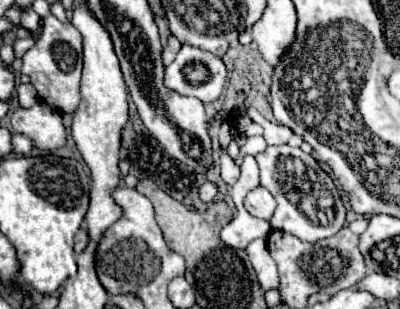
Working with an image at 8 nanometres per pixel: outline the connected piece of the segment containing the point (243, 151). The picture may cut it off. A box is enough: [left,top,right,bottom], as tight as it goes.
[234,136,267,166]

